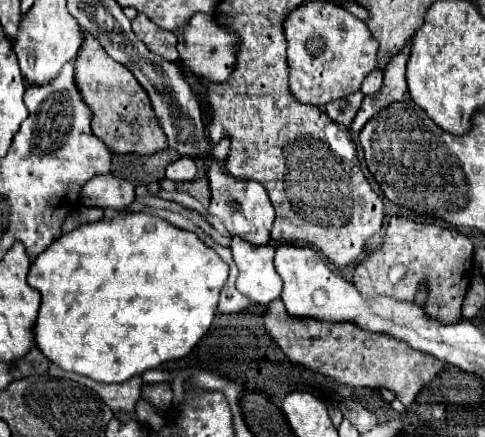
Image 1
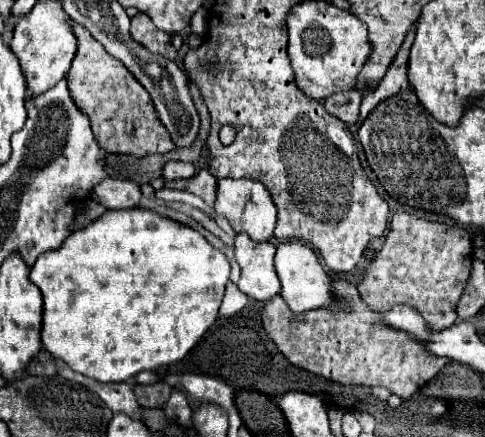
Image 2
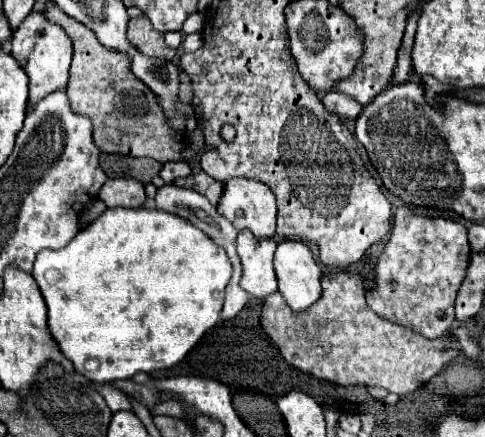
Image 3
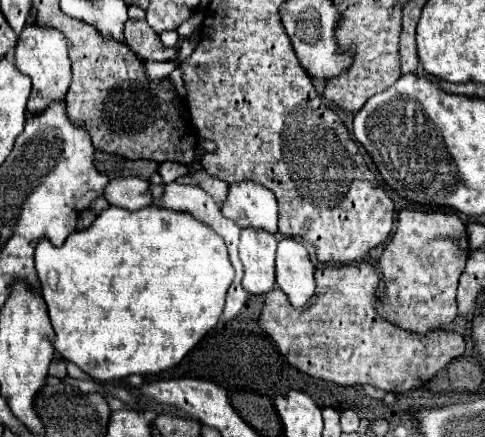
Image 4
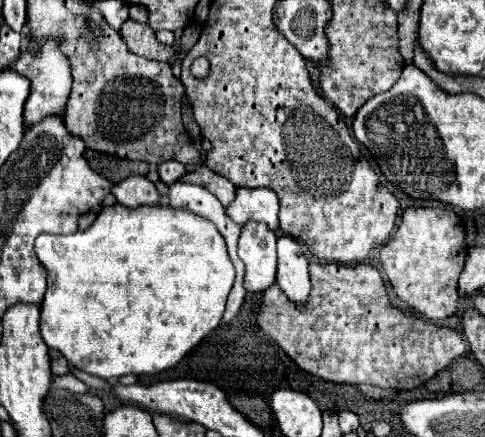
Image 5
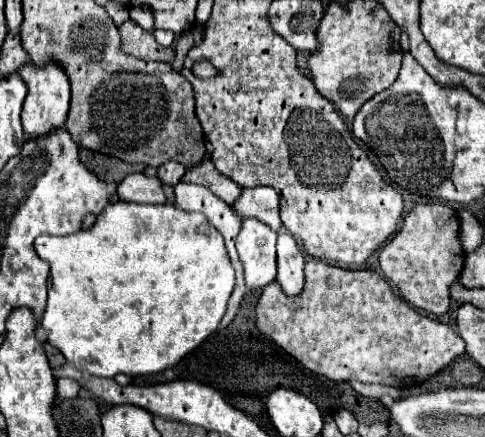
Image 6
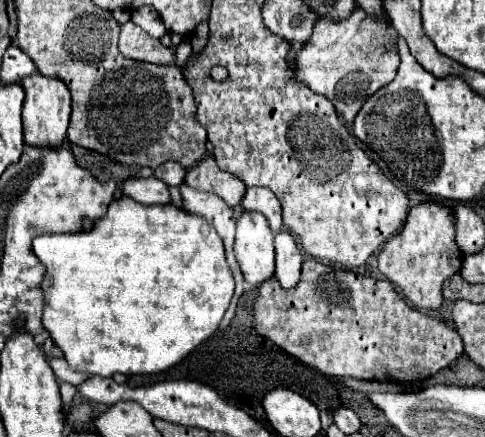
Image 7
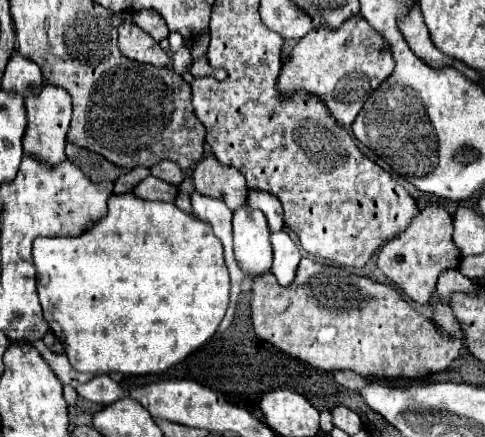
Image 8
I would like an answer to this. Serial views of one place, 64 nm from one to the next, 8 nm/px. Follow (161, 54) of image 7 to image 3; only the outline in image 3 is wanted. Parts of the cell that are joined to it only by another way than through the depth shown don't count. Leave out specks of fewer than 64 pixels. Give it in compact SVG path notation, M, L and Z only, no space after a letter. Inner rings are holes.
M138 16L132 18L128 22L128 42L140 50L144 56L154 56L154 58L162 58L162 60L174 60L176 50L164 44L164 38L160 32L156 32L152 28L152 24L148 22L146 16Z

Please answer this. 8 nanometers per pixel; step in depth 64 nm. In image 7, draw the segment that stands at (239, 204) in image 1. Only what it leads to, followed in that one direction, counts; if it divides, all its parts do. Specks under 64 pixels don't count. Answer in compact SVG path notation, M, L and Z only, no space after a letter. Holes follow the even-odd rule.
M248 188L240 206L242 206L242 210L264 214L272 232L280 232L280 228L282 228L282 208L280 208L280 202L274 196L274 192L270 192L268 188Z

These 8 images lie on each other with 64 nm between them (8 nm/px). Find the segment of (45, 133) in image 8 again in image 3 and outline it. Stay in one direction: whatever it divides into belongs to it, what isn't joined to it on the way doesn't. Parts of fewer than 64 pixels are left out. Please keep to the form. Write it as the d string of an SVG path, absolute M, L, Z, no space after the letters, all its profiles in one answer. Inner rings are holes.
M42 10L32 12L16 30L12 36L12 56L18 60L20 68L28 74L30 78L30 102L28 104L38 104L44 96L64 90L68 84L68 70L70 70L70 58L72 58L72 42L66 36L66 32L50 24Z

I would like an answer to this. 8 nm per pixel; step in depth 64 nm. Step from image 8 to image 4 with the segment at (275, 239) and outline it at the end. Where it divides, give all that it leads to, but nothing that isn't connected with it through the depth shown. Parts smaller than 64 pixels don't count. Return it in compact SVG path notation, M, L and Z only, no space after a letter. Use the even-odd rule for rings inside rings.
M294 238L278 242L276 284L296 308L302 308L314 294L314 264L308 258L308 250Z

